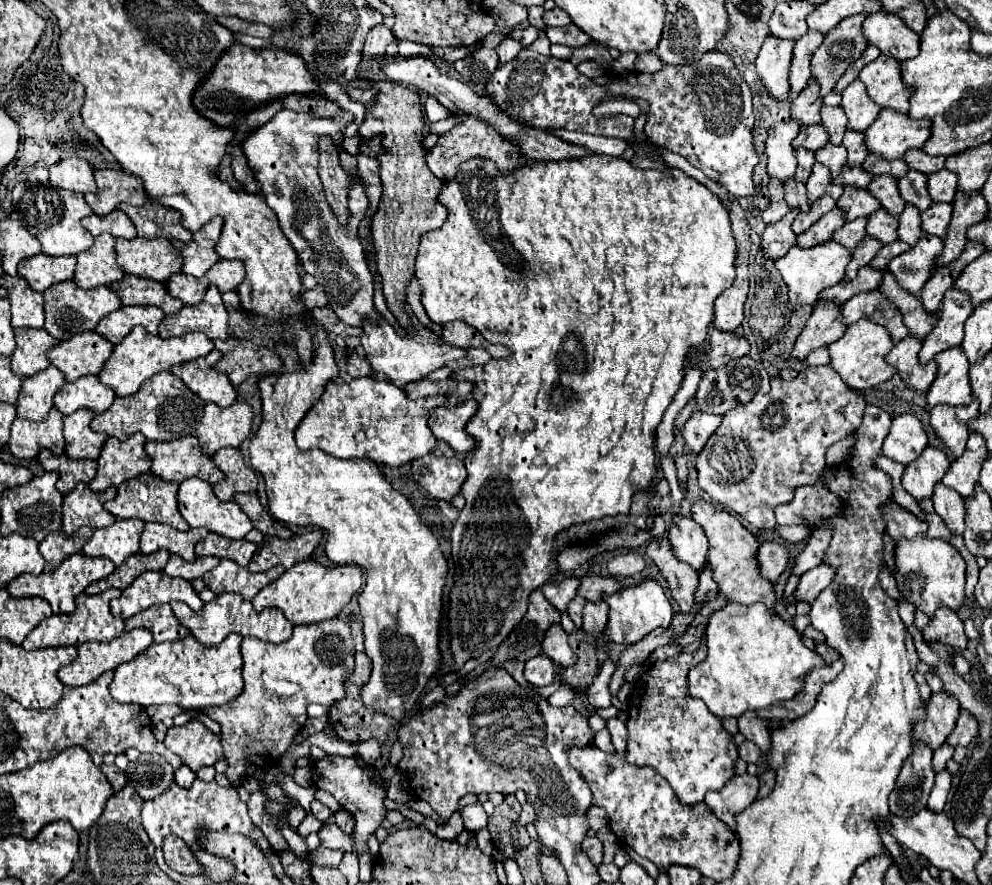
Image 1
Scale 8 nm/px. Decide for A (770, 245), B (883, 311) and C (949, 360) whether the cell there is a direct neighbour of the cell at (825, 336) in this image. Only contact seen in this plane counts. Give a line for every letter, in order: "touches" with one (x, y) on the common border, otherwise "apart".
A: apart
B: touches (840, 318)
C: apart

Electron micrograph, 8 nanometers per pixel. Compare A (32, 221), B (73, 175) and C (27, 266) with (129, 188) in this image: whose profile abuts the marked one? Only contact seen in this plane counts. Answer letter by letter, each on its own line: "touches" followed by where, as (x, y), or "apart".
A: touches (88, 204)
B: touches (95, 184)
C: apart

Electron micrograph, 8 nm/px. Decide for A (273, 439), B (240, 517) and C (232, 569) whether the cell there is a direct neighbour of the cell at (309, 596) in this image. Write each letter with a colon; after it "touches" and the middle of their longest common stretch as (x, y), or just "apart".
A: touches (360, 567)
B: apart
C: touches (269, 583)

